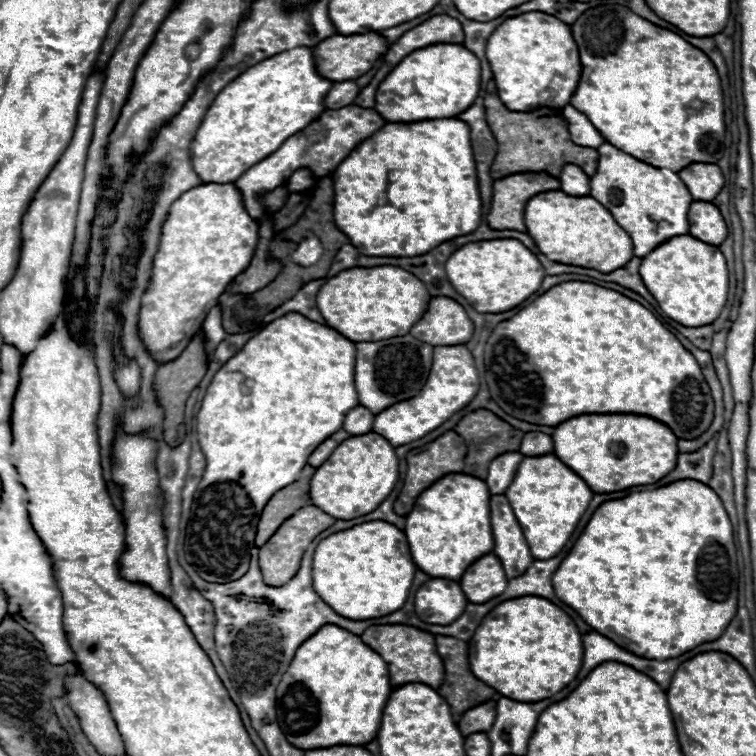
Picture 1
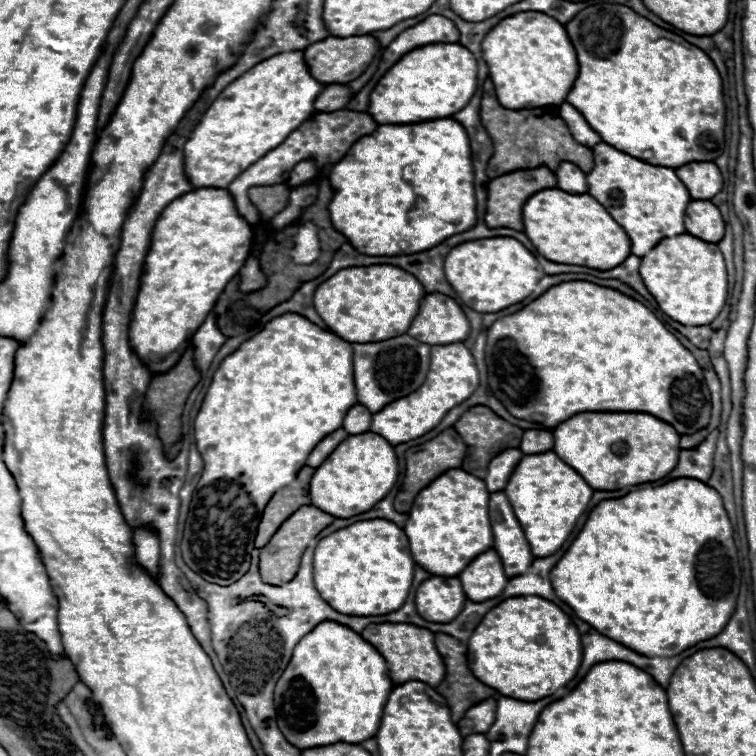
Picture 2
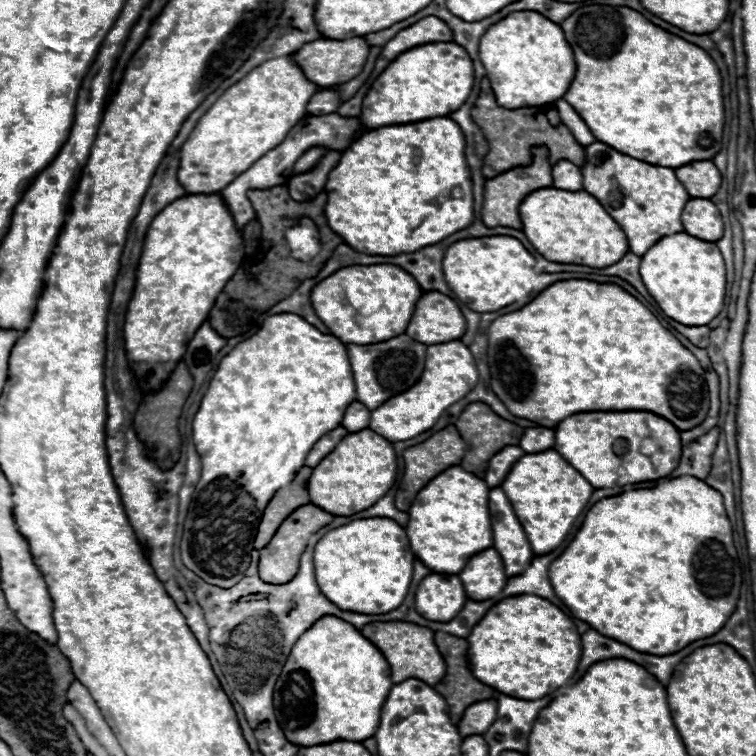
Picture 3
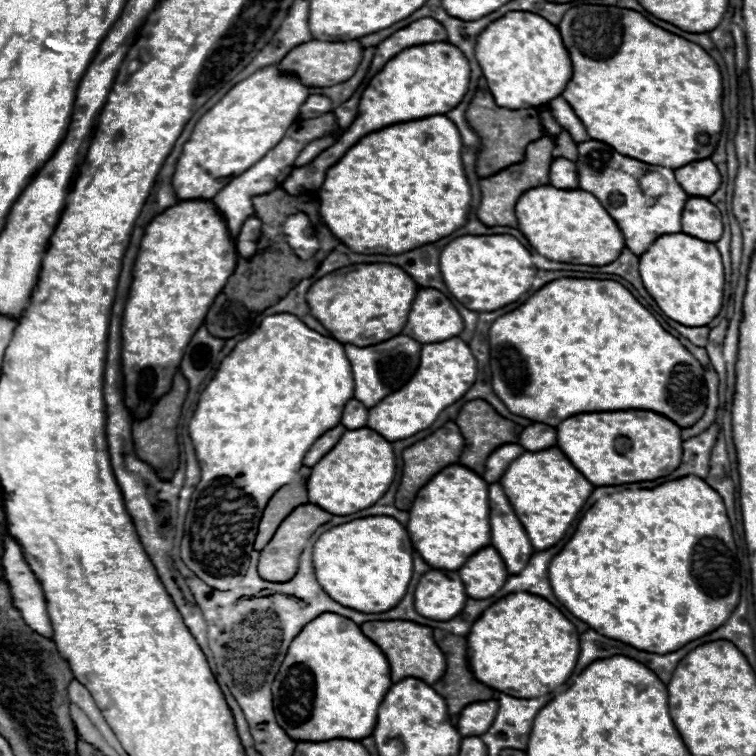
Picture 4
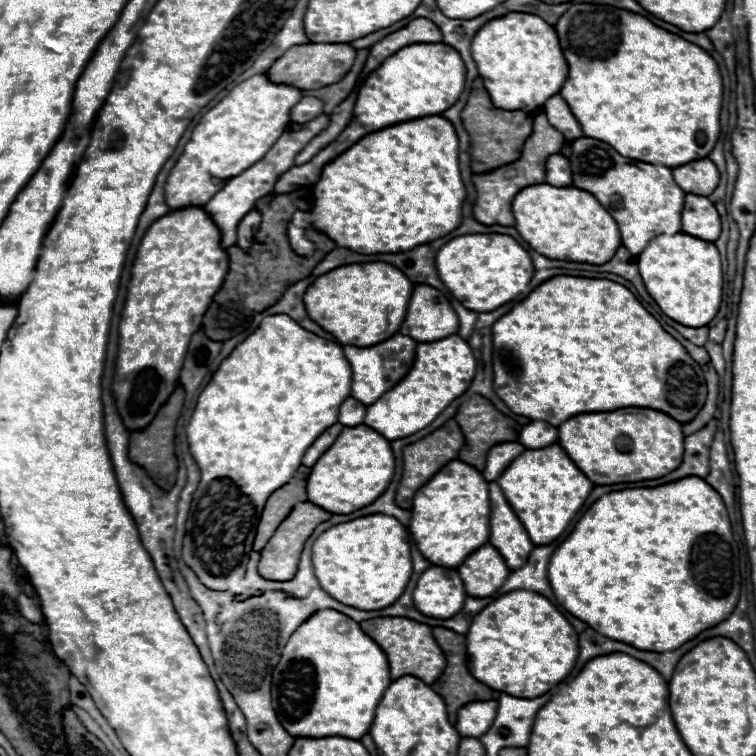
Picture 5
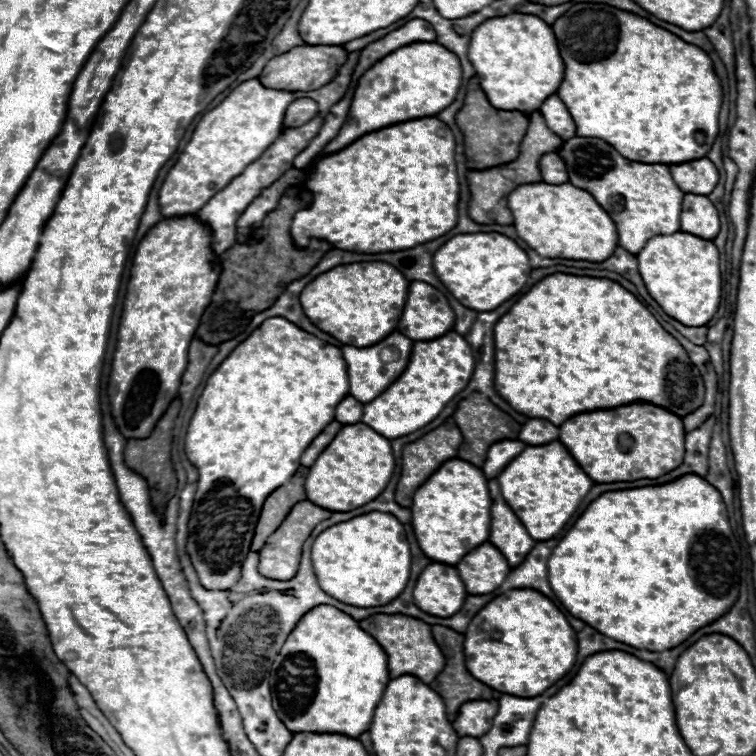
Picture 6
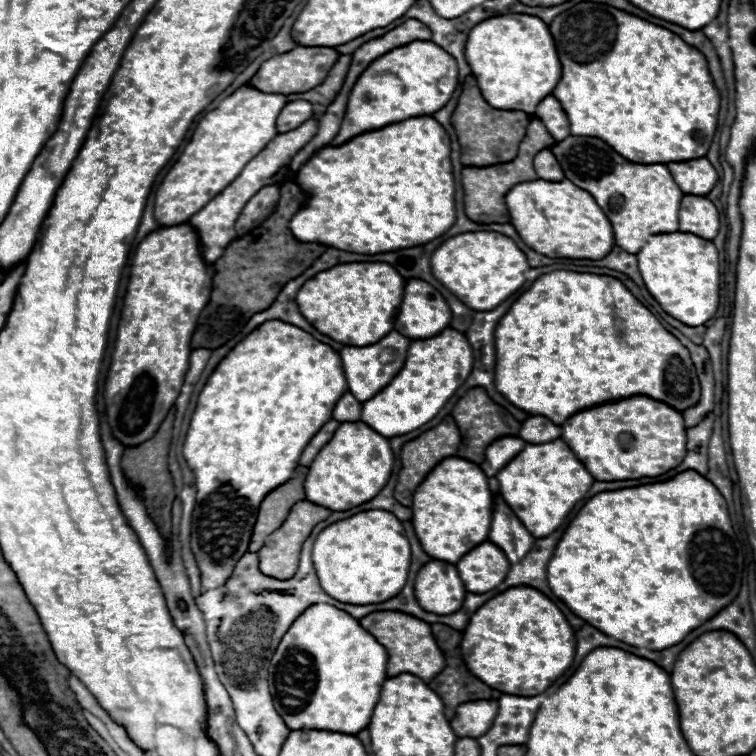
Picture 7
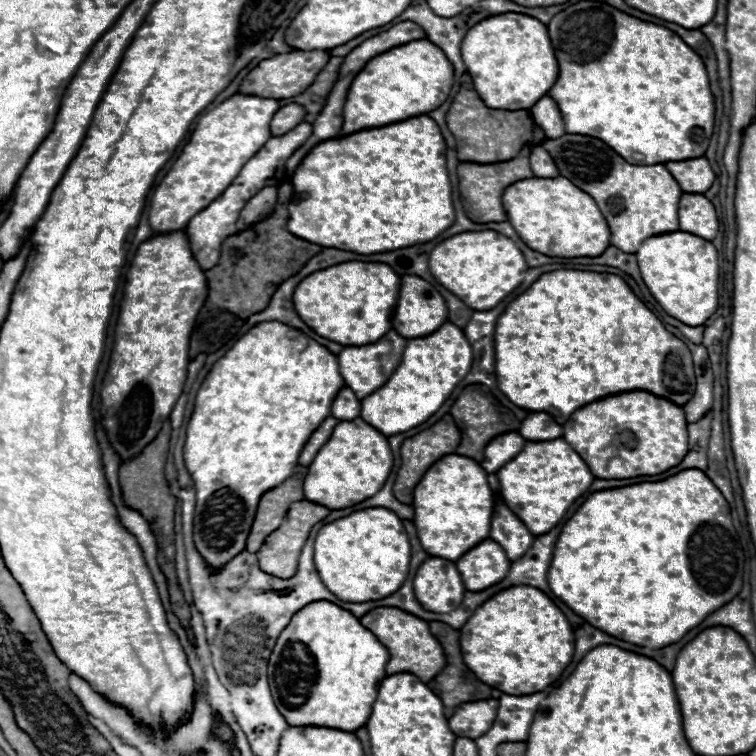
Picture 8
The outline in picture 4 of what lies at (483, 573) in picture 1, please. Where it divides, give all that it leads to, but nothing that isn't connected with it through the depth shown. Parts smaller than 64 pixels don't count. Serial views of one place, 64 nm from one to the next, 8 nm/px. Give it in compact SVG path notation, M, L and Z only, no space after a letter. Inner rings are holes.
M492 546L468 558L466 566L462 566L458 574L464 582L464 588L468 590L468 596L474 600L484 600L484 598L494 596L508 578L506 566L500 554L496 554Z

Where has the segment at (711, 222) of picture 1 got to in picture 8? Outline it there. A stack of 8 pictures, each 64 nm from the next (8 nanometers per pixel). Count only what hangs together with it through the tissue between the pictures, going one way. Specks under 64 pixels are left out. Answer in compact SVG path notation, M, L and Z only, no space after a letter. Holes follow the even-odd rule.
M682 194L678 206L680 230L712 240L718 232L718 216L712 202L702 194Z

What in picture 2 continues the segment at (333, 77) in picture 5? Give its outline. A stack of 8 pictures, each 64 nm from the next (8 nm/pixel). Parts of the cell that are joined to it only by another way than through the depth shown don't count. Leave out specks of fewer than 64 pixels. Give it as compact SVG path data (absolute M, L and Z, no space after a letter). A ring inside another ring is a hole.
M370 34L366 36L348 36L348 38L336 38L336 36L328 36L324 38L324 42L314 42L312 46L308 46L308 50L304 50L306 56L306 64L312 72L312 76L322 82L322 84L348 84L352 80L356 80L374 60L376 52L380 50L378 40Z

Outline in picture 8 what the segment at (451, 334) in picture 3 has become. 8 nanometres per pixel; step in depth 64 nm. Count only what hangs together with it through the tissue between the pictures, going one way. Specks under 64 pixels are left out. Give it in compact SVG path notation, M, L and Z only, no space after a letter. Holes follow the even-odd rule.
M402 278L392 328L404 338L422 338L448 322L442 294L422 278Z

